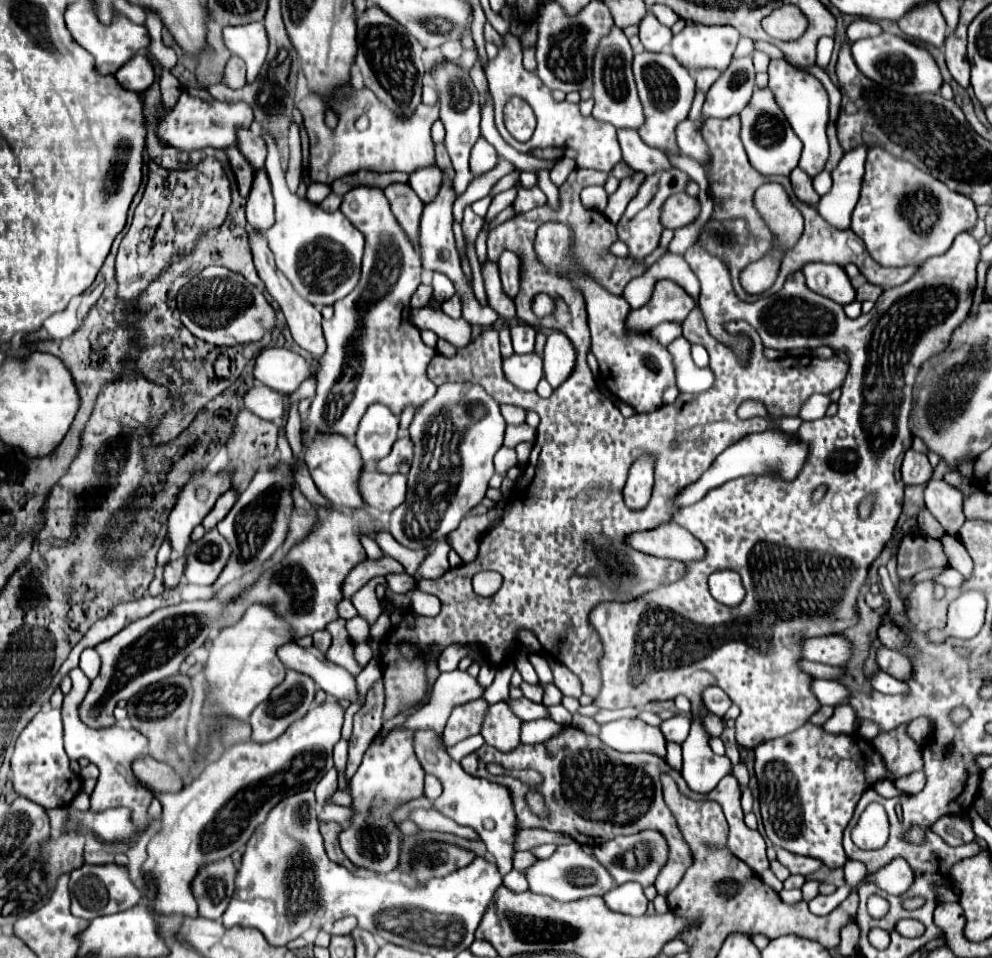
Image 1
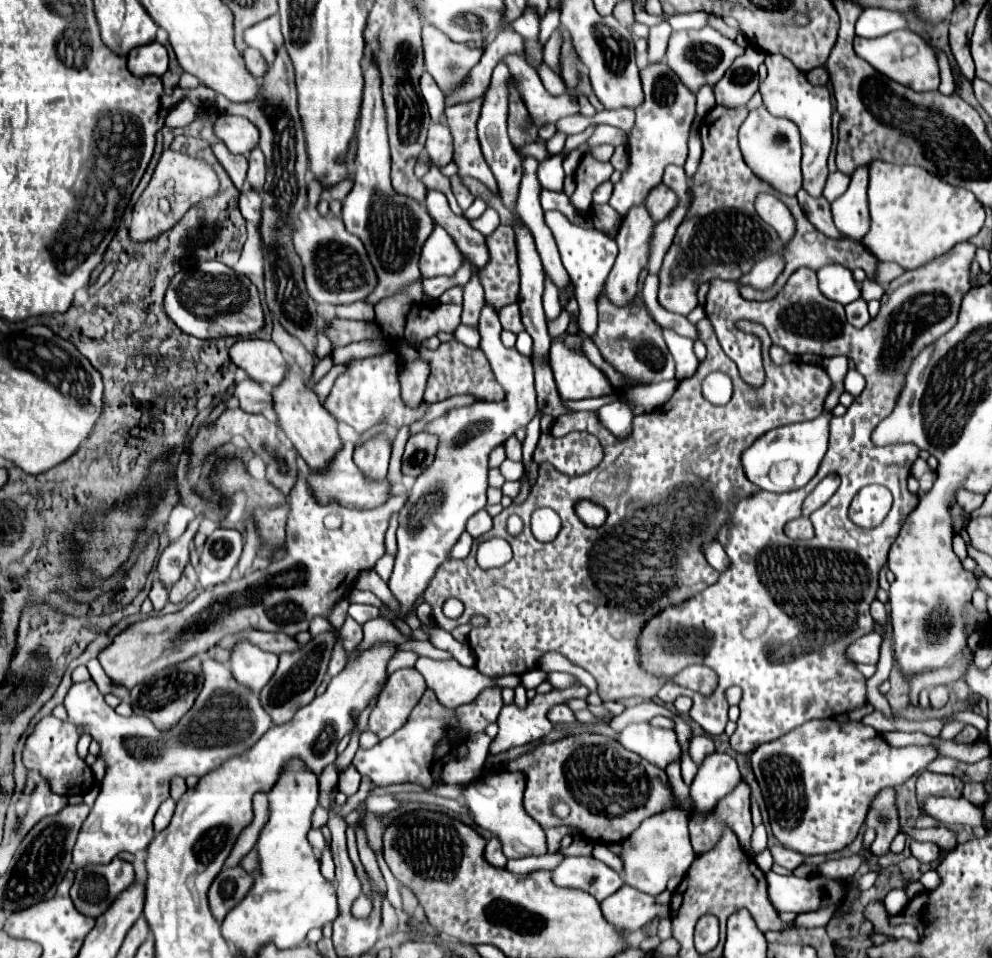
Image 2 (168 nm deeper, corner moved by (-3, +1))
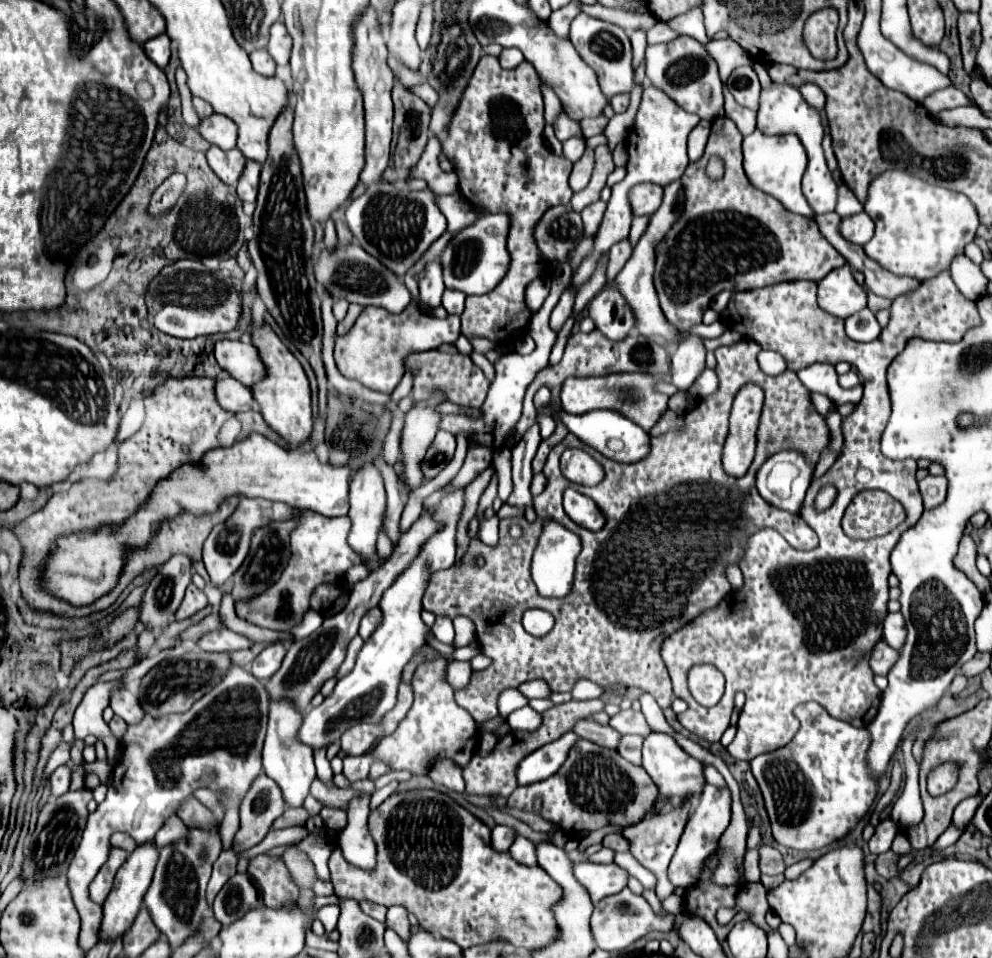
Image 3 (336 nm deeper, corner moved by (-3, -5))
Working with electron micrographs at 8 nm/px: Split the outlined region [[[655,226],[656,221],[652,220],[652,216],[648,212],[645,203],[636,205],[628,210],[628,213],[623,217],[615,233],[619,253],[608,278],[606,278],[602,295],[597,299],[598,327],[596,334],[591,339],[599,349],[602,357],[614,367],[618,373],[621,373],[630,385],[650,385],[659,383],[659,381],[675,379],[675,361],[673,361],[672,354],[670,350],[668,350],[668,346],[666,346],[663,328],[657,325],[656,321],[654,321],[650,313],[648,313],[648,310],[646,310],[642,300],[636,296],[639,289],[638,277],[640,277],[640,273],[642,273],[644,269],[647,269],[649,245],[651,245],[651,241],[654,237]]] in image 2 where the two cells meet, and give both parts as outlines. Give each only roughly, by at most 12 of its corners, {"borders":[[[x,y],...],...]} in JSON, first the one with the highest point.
{"borders":[[[645,203],[628,210],[602,295],[629,305],[647,269],[656,221]],[[634,296],[597,299],[591,338],[630,385],[675,379],[663,328]]]}

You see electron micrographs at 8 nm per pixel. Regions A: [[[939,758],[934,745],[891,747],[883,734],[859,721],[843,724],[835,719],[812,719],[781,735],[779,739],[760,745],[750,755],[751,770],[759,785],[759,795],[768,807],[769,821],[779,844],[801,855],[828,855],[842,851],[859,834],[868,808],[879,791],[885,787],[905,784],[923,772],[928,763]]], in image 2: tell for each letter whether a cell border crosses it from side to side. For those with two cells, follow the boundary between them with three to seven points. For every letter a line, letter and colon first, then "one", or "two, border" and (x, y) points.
A: one

